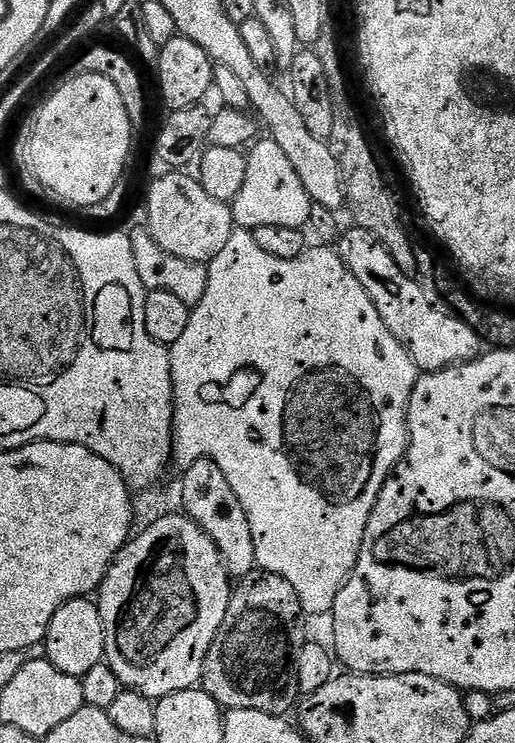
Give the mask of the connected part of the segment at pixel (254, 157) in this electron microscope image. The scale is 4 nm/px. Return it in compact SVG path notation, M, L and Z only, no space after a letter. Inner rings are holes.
M260 138L247 149L246 183L238 190L238 198L230 205L232 222L236 228L261 228L262 226L290 226L302 229L310 218L312 199L302 186L294 166L286 158L286 153L278 147L278 142L270 138Z

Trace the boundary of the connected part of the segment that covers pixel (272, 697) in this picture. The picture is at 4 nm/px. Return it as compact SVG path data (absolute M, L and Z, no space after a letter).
M253 570L250 574L235 581L230 606L222 626L206 654L202 691L210 694L221 709L237 708L238 710L262 710L271 716L284 716L295 709L298 704L296 687L296 669L294 667L294 643L292 635L296 632L296 623L302 619L298 594L286 578L270 574L263 570Z

